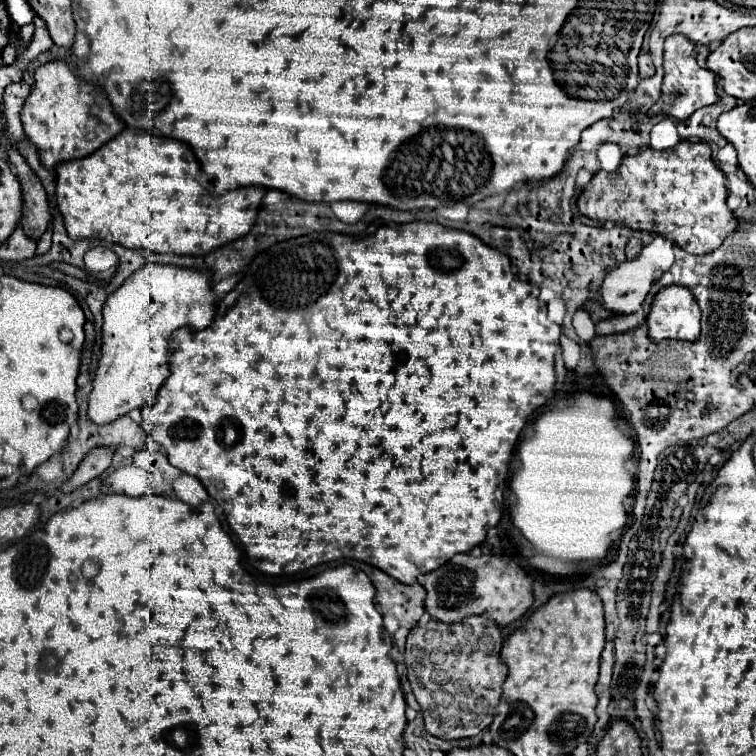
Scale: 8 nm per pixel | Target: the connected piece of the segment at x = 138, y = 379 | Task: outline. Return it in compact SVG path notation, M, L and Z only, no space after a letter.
M148 263L136 273L132 273L112 295L108 295L102 307L102 347L96 377L92 381L92 391L88 395L88 419L98 425L112 423L114 419L130 413L132 409L142 409L156 401L160 387L170 377L168 367L168 339L180 327L204 329L216 313L216 295L212 291L212 271L182 269L174 265Z

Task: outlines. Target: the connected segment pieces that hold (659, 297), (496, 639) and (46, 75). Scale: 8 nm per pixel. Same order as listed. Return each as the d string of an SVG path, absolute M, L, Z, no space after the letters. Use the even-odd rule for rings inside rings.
M664 287L654 295L646 323L654 343L662 339L696 341L700 335L700 307L686 287Z
M426 615L410 631L404 663L412 693L424 713L424 727L430 735L448 741L464 739L478 735L492 723L508 673L500 661L502 641L502 629L484 615L466 617L454 625L432 621Z
M66 61L38 67L34 79L34 89L22 109L22 127L26 137L36 145L38 159L46 169L52 171L62 161L94 153L124 129L124 123L114 115L110 101L102 93L102 87L78 79Z

